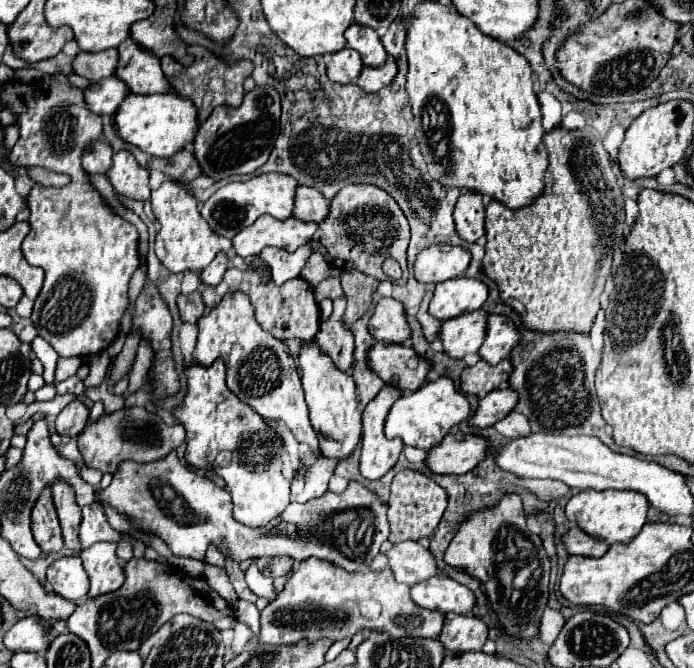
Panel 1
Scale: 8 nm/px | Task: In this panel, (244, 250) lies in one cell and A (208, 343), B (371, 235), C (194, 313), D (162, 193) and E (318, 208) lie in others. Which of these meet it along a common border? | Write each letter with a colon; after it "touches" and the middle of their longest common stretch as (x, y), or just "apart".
A: apart
B: touches (314, 234)
C: apart
D: touches (235, 251)
E: touches (304, 220)

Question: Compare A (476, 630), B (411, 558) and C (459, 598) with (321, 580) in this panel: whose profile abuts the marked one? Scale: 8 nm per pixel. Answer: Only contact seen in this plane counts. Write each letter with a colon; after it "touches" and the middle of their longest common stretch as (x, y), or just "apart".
A: touches (443, 626)
B: touches (398, 581)
C: touches (422, 606)

